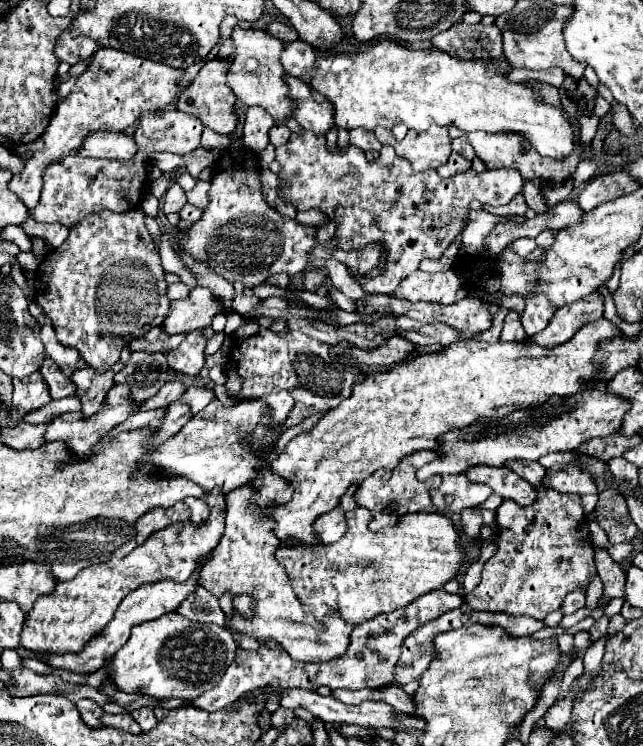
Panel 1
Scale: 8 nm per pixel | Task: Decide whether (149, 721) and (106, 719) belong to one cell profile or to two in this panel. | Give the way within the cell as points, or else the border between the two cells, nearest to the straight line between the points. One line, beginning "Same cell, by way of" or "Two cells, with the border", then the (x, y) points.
Two cells, with the border (131, 713), (131, 716), (135, 719), (135, 722), (139, 724), (141, 733)

